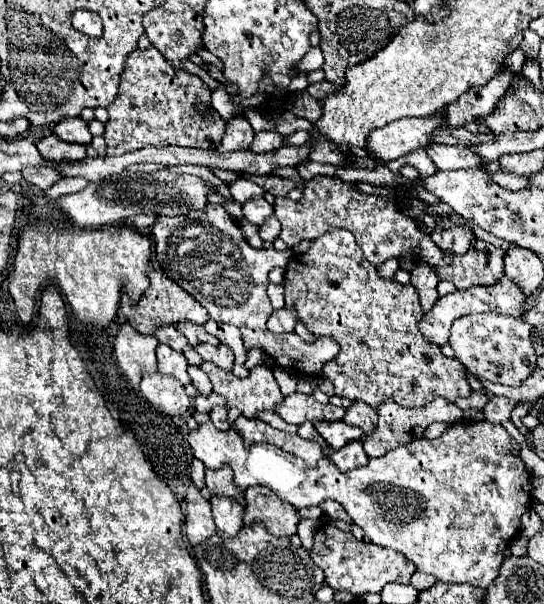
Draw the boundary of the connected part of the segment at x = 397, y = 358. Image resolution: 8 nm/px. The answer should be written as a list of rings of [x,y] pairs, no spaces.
[[[330,230],[314,240],[306,254],[294,254],[284,272],[284,296],[286,306],[296,308],[298,320],[316,338],[330,336],[340,344],[340,354],[336,354],[332,362],[326,362],[322,370],[322,376],[334,384],[336,396],[362,400],[372,408],[378,408],[386,400],[394,400],[404,408],[416,408],[432,402],[436,396],[456,402],[472,394],[464,366],[456,358],[446,358],[438,344],[426,342],[418,332],[422,308],[420,298],[416,298],[416,288],[412,284],[402,286],[396,280],[380,278],[376,266],[364,258],[352,232]]]

